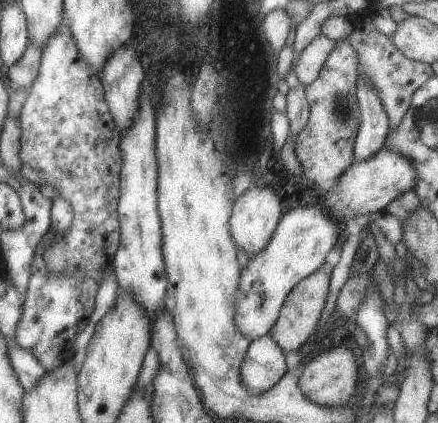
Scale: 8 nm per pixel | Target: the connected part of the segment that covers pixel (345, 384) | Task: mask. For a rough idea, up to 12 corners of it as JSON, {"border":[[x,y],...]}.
{"border":[[331,347],[305,363],[297,385],[309,401],[355,398],[351,350]]}

